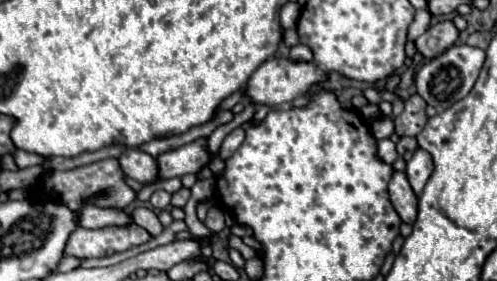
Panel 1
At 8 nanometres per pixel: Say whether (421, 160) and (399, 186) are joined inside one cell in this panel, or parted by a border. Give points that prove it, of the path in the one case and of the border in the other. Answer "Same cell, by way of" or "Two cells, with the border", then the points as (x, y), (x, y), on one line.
Two cells, with the border (405, 172), (407, 174), (409, 183), (413, 188), (413, 191), (418, 196)

